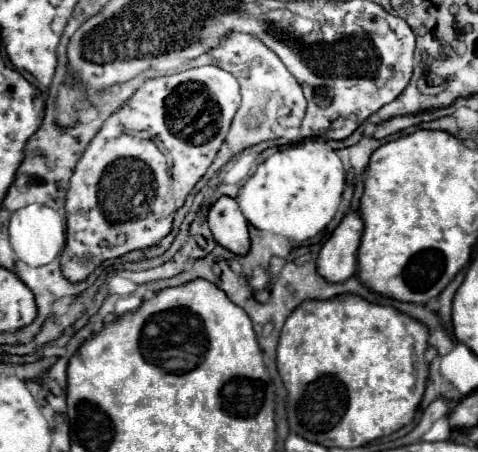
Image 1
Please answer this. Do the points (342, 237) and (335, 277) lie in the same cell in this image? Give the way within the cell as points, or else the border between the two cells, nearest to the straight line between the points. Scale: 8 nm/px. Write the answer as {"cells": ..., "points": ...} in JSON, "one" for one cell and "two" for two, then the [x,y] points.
{"cells":"one","points":[[334,268]]}

